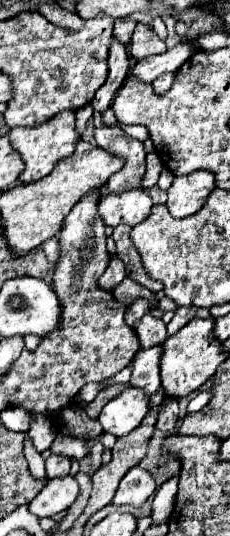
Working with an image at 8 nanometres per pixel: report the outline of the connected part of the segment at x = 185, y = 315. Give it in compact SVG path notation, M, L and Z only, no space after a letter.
M179 308L177 312L175 312L175 316L173 316L173 320L167 324L167 332L169 332L169 336L173 336L175 332L179 332L179 328L183 328L189 320L193 320L193 318L209 318L211 314L209 314L209 310L207 308Z

